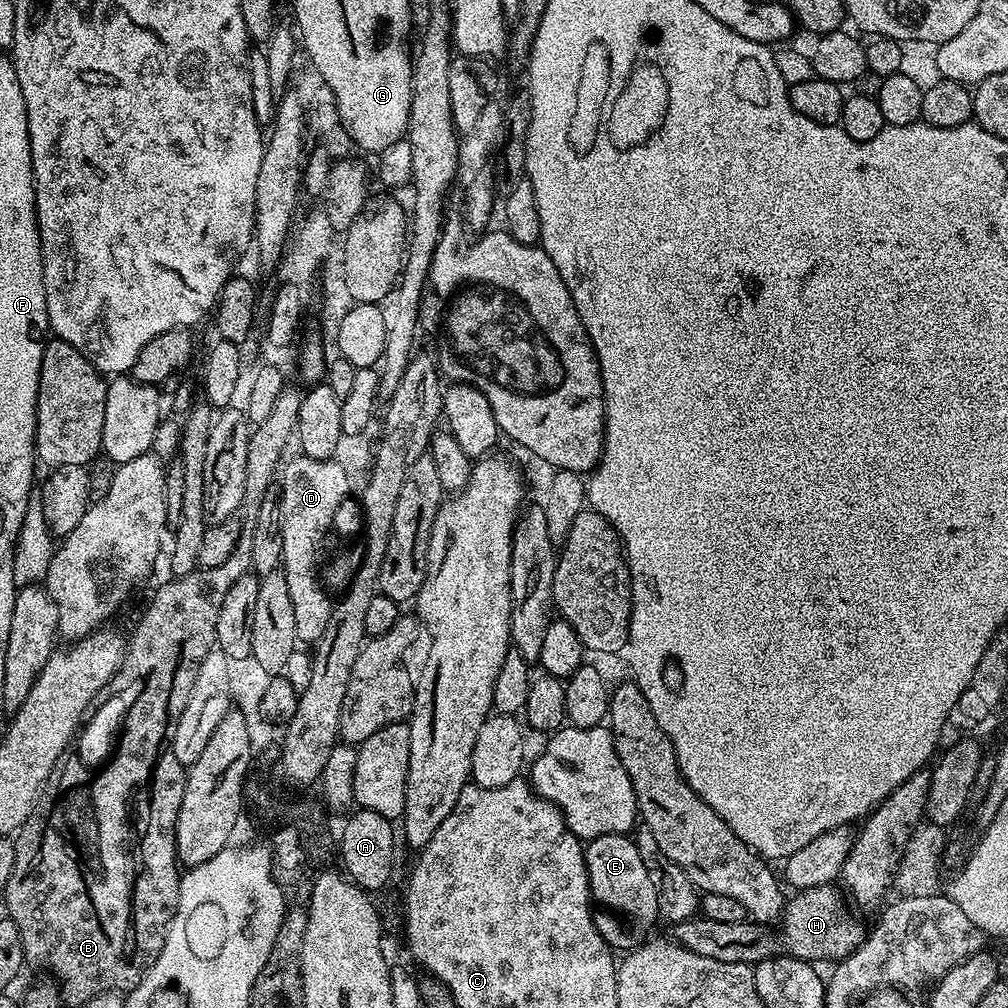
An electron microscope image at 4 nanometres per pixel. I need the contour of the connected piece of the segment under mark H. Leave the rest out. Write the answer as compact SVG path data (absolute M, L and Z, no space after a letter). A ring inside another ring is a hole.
M827 884L805 892L796 892L793 897L793 900L791 897L784 905L784 915L780 917L776 926L780 928L757 924L748 918L738 924L714 922L703 914L697 914L691 920L671 925L670 936L683 948L688 948L694 954L702 954L702 958L714 958L718 962L734 962L749 966L755 966L762 960L769 960L771 956L779 956L785 949L787 955L799 960L839 962L845 960L864 940L865 925L860 925L844 909L845 897L839 887Z

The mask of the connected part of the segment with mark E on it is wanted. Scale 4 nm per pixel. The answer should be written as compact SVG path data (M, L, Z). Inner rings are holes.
M606 834L587 841L584 861L593 901L597 905L605 904L606 907L621 912L632 923L632 928L627 928L618 917L600 914L596 916L597 930L613 949L631 949L641 939L639 936L660 916L660 893L648 861L642 858L642 854L638 854L635 839L628 834Z

